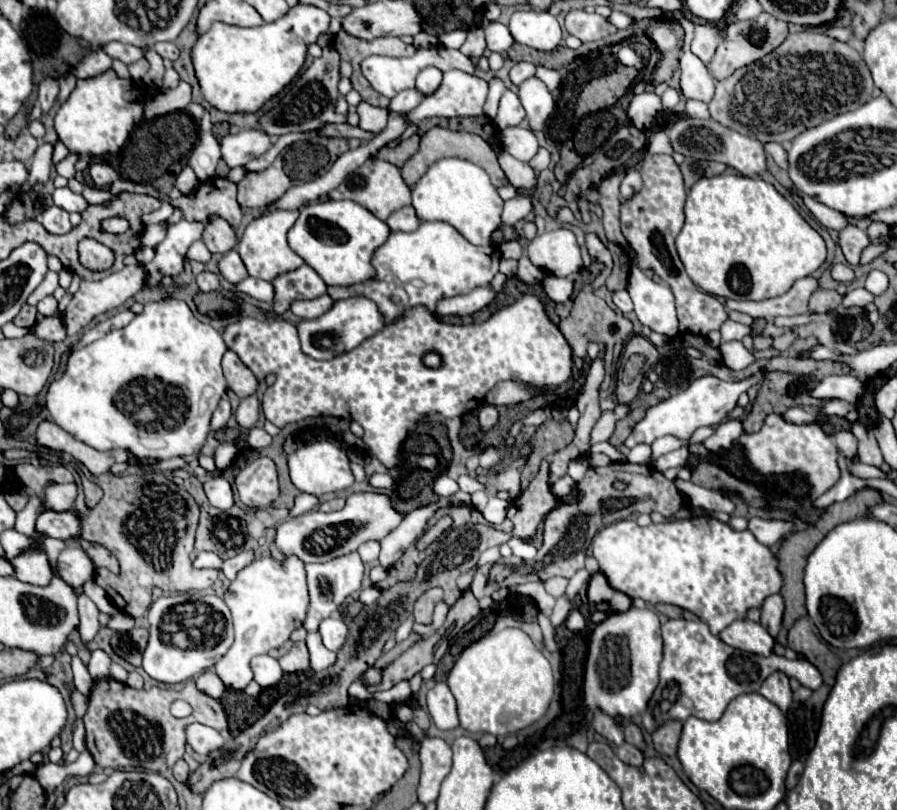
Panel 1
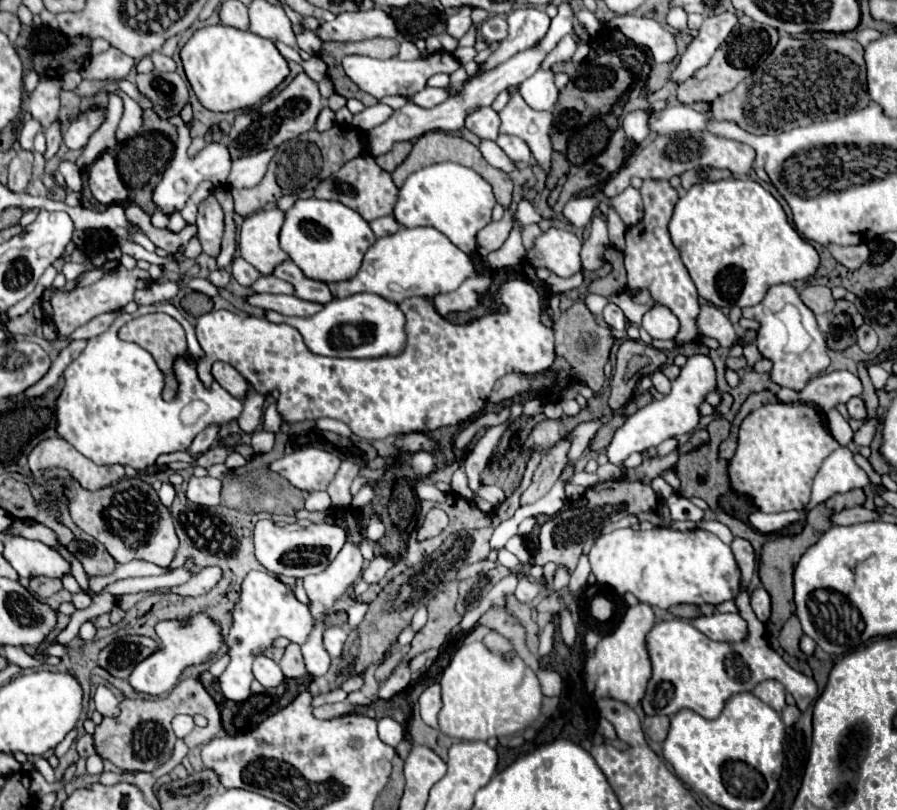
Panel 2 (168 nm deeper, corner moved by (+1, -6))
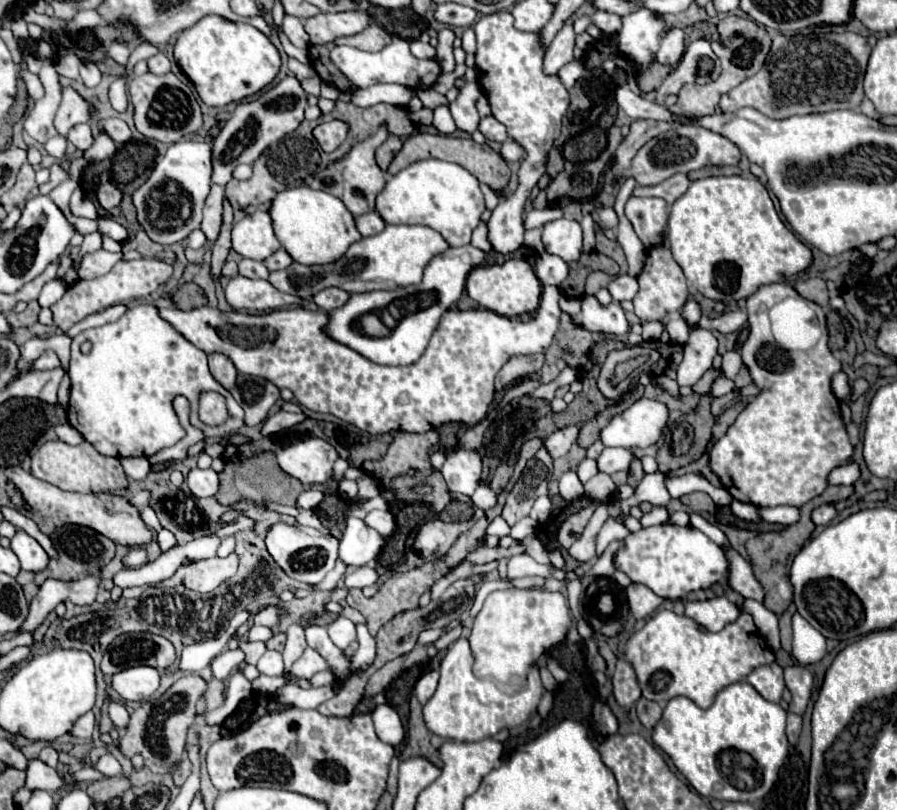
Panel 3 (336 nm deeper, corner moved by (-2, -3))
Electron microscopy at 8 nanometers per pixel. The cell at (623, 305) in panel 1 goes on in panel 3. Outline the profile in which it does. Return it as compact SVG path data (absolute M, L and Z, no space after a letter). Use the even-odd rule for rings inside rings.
M594 295L582 299L580 323L590 333L602 333L602 335L624 335L630 331L630 325L624 317L620 303L610 303L604 307L596 301Z

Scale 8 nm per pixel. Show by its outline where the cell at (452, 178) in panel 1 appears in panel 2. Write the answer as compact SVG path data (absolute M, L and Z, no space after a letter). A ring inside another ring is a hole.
M441 162L417 170L407 178L403 188L399 188L399 200L395 204L393 216L405 228L433 226L443 232L455 246L467 254L477 252L477 232L491 222L495 196L491 184L471 168L455 162Z

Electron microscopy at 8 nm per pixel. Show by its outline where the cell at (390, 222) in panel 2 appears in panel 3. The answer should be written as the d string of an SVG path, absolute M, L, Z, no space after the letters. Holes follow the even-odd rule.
M376 211L366 213L366 215L358 215L358 217L354 217L354 221L356 221L356 229L358 229L358 233L362 237L376 235L384 227L384 221L382 221L382 217Z

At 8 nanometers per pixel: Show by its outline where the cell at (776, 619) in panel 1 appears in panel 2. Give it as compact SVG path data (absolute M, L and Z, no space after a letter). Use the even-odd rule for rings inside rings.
M759 588L759 590L755 590L751 594L751 608L753 608L755 616L763 624L769 620L769 616L771 616L771 598L769 598L769 594L763 588Z

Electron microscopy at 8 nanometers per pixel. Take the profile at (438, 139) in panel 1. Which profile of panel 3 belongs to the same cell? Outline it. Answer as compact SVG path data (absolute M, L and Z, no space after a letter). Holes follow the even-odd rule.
M416 133L416 135L410 135L402 149L396 153L396 157L392 159L390 167L388 167L388 173L394 175L398 173L402 167L408 167L410 163L414 161L422 161L422 159L442 159L442 161L450 161L450 163L458 163L462 165L464 169L468 169L480 183L486 183L488 187L492 187L494 191L502 191L508 181L510 181L510 169L506 165L506 161L494 153L492 149L484 149L480 143L472 141L472 139L458 139L458 137L448 137L448 135L430 135L430 133Z

